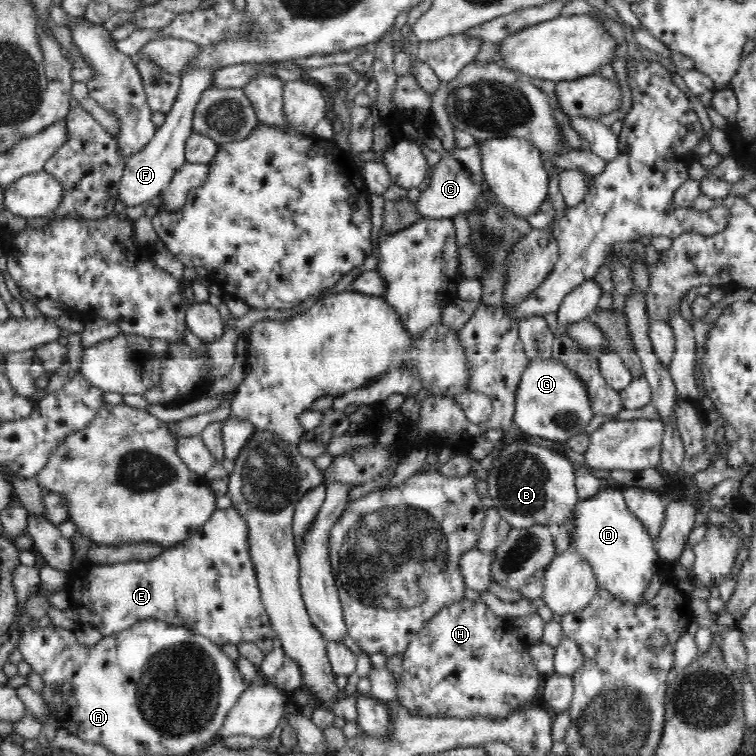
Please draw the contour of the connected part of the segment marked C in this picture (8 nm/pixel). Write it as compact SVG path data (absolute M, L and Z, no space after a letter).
M432 130L424 132L422 138L424 144L440 154L440 161L435 165L432 176L430 177L430 184L426 190L421 192L421 195L415 202L416 210L424 219L452 219L456 214L466 213L468 210L472 210L478 197L482 197L483 190L480 179L476 179L472 172L466 171L462 164L452 157L449 151L443 148L440 138L433 134Z

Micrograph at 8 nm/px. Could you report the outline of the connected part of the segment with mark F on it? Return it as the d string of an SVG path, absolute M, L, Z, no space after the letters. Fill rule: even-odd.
M214 67L197 68L189 70L181 77L178 96L166 115L166 122L157 128L152 140L136 154L126 158L125 169L119 182L120 202L126 206L130 213L137 213L142 209L147 200L158 196L170 182L178 168L186 164L185 144L193 130L194 110L200 102L201 94L208 90L214 82Z

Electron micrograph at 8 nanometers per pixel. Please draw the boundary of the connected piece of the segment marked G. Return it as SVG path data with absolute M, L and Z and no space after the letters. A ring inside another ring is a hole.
M532 359L522 372L515 399L513 422L531 436L566 442L576 434L584 434L594 413L590 409L589 389L564 364L551 359Z

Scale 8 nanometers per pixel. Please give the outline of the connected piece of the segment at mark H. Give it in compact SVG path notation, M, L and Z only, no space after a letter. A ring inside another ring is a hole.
M462 600L446 606L416 632L402 656L403 672L396 681L396 695L401 705L414 716L506 718L530 702L540 688L540 672L534 668L524 641L510 634L502 619L478 600Z

